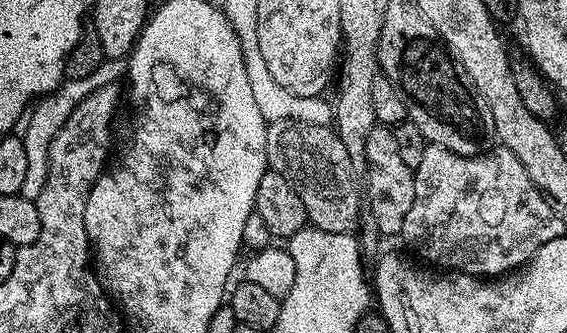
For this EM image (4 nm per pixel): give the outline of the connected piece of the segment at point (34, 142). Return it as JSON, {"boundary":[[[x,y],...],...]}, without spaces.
{"boundary":[[[106,59],[100,65],[100,69],[96,69],[96,73],[91,73],[89,77],[76,77],[75,79],[66,79],[63,83],[51,93],[51,95],[43,95],[41,99],[33,104],[32,110],[29,112],[28,118],[25,120],[26,132],[21,132],[20,138],[24,145],[24,157],[28,157],[28,169],[24,176],[24,185],[21,194],[26,199],[38,200],[40,197],[40,189],[44,189],[44,177],[48,177],[48,149],[52,145],[52,141],[56,137],[56,133],[60,133],[60,129],[64,125],[64,121],[68,121],[68,117],[72,117],[72,109],[76,109],[76,105],[80,105],[80,101],[84,101],[86,97],[92,93],[96,93],[96,89],[100,89],[104,85],[121,80],[127,74],[128,67],[125,62],[116,59]]]}

